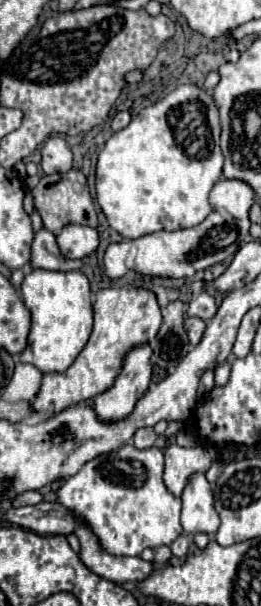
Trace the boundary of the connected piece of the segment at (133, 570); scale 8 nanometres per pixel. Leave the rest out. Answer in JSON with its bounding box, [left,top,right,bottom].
[73,525,153,583]

